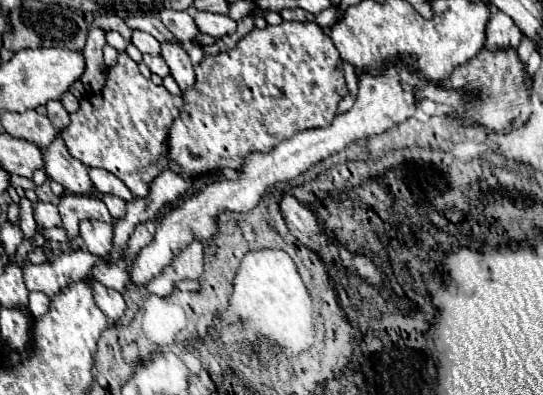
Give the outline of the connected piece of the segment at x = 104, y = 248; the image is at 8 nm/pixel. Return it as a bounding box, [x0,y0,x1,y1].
[79,220,113,258]

